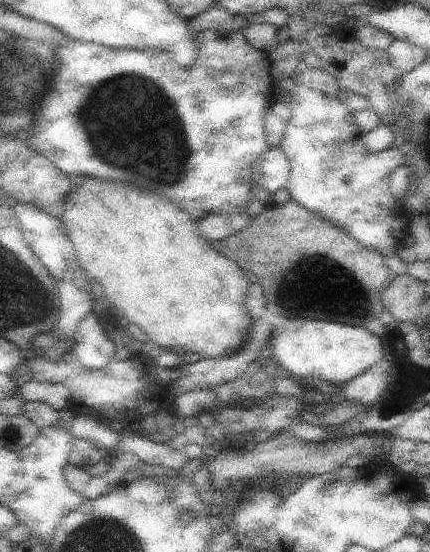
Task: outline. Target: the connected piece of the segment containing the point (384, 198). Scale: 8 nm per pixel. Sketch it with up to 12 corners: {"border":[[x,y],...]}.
{"border":[[323,69],[285,97],[285,188],[382,252],[392,277],[411,213],[390,188],[407,157],[367,149]]}

